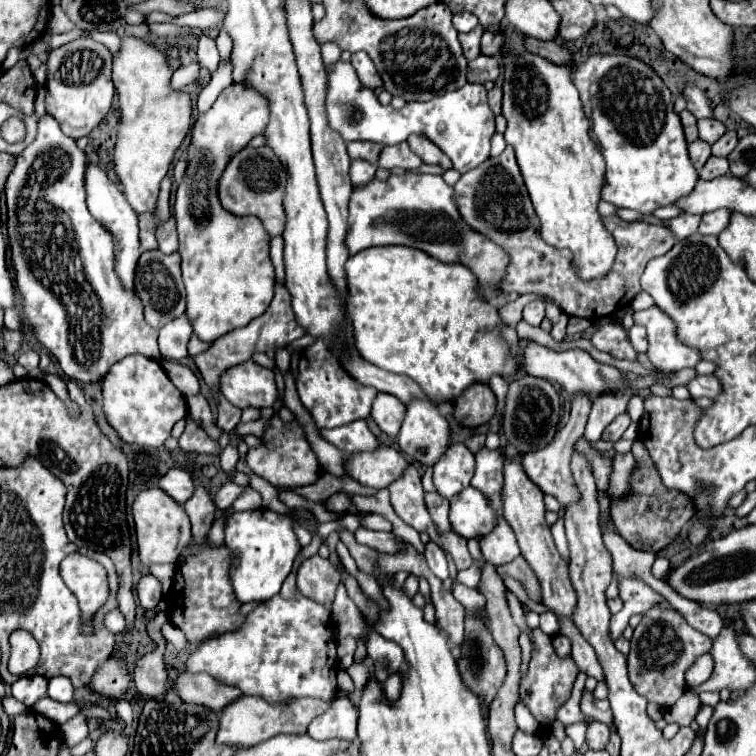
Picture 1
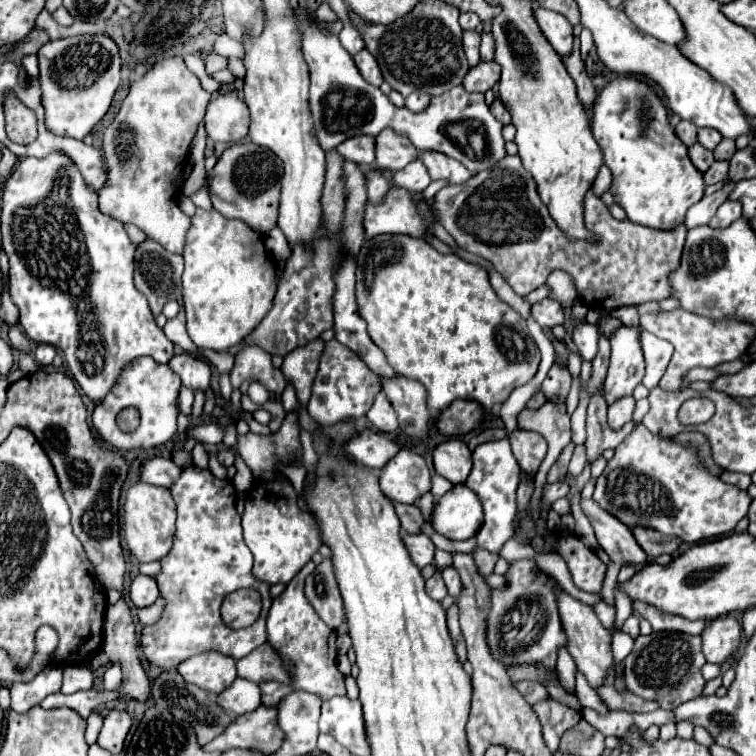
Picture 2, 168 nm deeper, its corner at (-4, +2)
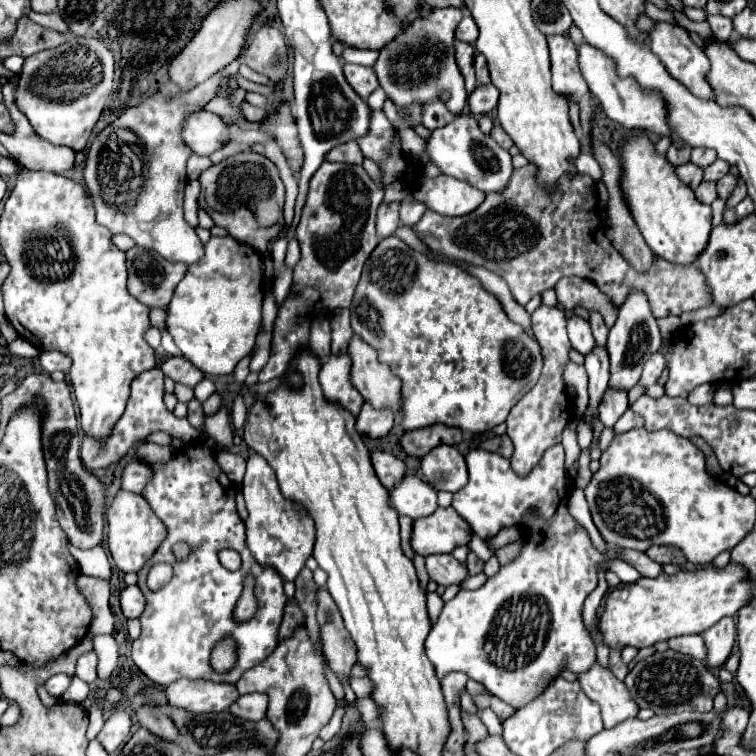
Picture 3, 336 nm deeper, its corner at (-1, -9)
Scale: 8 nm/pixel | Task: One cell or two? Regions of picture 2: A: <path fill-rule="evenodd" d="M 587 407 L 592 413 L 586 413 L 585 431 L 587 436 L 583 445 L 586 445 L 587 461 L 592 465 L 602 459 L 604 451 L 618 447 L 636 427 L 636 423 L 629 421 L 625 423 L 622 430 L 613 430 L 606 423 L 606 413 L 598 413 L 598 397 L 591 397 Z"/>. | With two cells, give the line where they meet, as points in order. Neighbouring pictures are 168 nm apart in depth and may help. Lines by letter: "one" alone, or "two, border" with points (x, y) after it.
A: one

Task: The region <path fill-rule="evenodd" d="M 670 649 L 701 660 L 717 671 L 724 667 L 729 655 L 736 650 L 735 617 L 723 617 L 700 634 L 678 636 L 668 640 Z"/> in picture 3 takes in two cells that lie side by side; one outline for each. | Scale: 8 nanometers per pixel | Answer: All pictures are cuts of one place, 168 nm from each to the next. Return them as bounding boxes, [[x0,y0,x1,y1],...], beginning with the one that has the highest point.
[[701,617,736,671],[668,634,707,663]]

